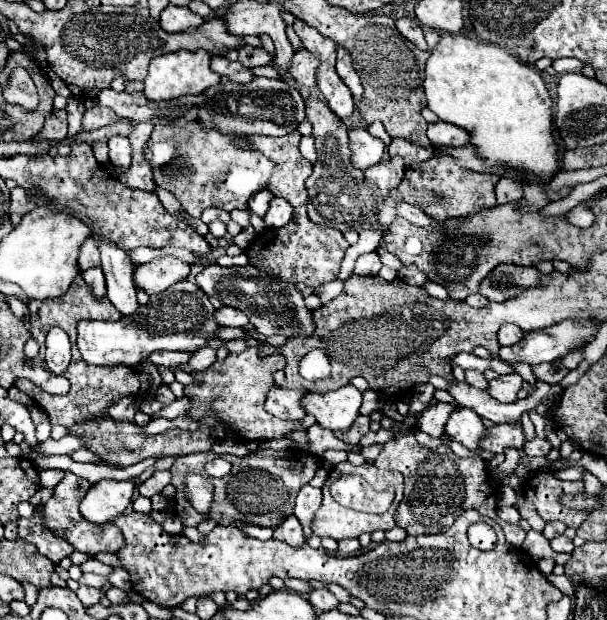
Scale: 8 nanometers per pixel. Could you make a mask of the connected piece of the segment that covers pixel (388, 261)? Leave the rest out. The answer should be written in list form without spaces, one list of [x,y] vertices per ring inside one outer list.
[[[378,247],[376,252],[380,256],[381,262],[384,266],[394,269],[395,271],[399,271],[403,266],[402,262],[394,256],[394,254],[388,252],[384,247]]]

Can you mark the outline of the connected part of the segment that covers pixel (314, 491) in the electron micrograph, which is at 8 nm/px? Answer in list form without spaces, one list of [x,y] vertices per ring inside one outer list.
[[[306,484],[298,496],[296,496],[296,508],[294,508],[294,516],[300,520],[302,524],[303,535],[305,541],[312,536],[310,532],[310,520],[314,516],[314,512],[320,508],[320,502],[322,502],[322,490],[320,488],[314,488],[310,484]]]

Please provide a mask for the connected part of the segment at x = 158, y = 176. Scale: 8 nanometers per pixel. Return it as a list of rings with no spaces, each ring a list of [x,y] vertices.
[[[198,122],[182,128],[156,124],[146,144],[146,162],[152,166],[156,186],[172,192],[192,218],[200,218],[208,206],[226,212],[234,208],[246,210],[248,198],[266,188],[276,164],[254,150],[238,150],[232,144],[236,138],[240,136],[222,136],[218,130],[204,130]]]

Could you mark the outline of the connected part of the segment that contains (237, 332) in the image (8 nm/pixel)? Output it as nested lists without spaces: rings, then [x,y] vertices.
[[[222,328],[222,330],[216,330],[216,334],[220,340],[234,340],[234,338],[248,336],[246,330],[242,330],[242,328]]]

